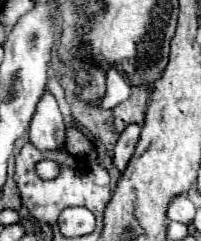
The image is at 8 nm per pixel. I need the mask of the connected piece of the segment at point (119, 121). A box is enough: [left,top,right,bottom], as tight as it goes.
[112,88,148,134]

